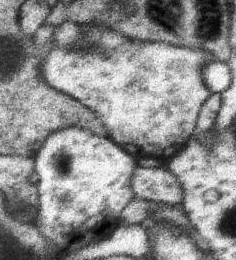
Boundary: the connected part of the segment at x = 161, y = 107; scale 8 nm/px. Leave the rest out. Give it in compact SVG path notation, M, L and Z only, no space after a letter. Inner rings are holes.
M86 24L83 30L88 31L92 48L47 50L39 64L43 82L51 86L51 90L69 96L91 110L103 124L108 137L131 156L137 159L153 157L166 163L187 145L197 128L201 106L212 94L203 82L203 68L207 66L209 54L161 42L131 41L107 24Z

